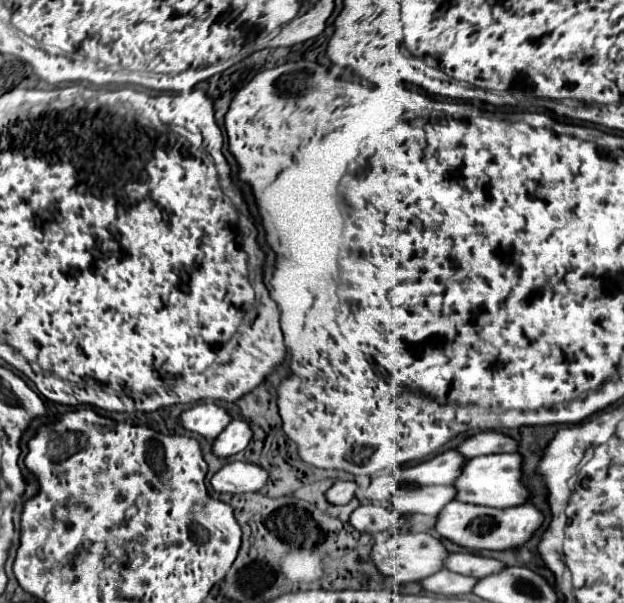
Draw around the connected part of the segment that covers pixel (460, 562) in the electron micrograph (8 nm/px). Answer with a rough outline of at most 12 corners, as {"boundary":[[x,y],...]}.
{"boundary":[[454,552],[444,568],[474,578],[504,568],[500,560]]}

